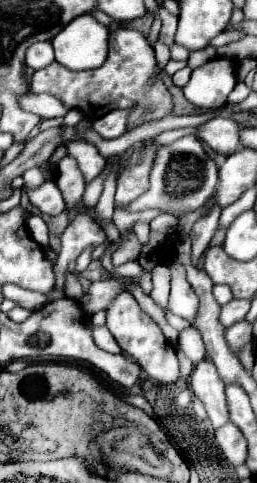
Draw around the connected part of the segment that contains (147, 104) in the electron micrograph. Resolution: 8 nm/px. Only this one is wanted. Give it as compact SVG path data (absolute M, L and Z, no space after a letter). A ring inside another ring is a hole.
M120 26L118 30L114 30L110 34L108 58L100 68L84 70L84 72L70 72L68 68L52 62L48 68L36 70L32 74L30 90L34 94L58 96L58 100L62 100L62 104L66 104L66 106L74 104L90 120L96 120L96 118L108 114L110 110L130 108L130 106L138 104L138 108L128 118L128 130L130 130L142 122L162 118L162 116L170 114L170 110L172 110L172 96L170 96L170 92L166 92L166 86L162 84L162 80L158 78L156 82L152 82L154 68L156 68L154 50L146 42L144 34L130 26ZM146 108L154 108L154 112L144 118Z

